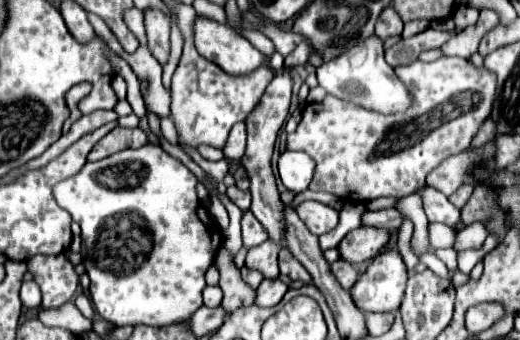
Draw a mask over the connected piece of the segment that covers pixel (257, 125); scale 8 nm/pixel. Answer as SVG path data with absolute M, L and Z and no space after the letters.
M283 67L281 71L275 73L273 81L269 83L267 91L263 93L263 97L259 101L259 107L255 107L255 111L245 121L249 137L247 137L247 151L245 151L243 159L241 159L241 163L247 169L249 179L251 179L251 195L253 195L251 213L267 229L269 239L279 243L281 249L287 249L287 241L283 239L283 231L285 231L283 223L285 223L285 219L283 219L283 203L279 199L279 191L277 191L275 177L273 177L273 171L271 171L271 155L273 155L277 133L279 133L279 129L283 127L283 123L287 119L289 105L291 105L291 95L293 95L293 77L291 77L289 69Z

